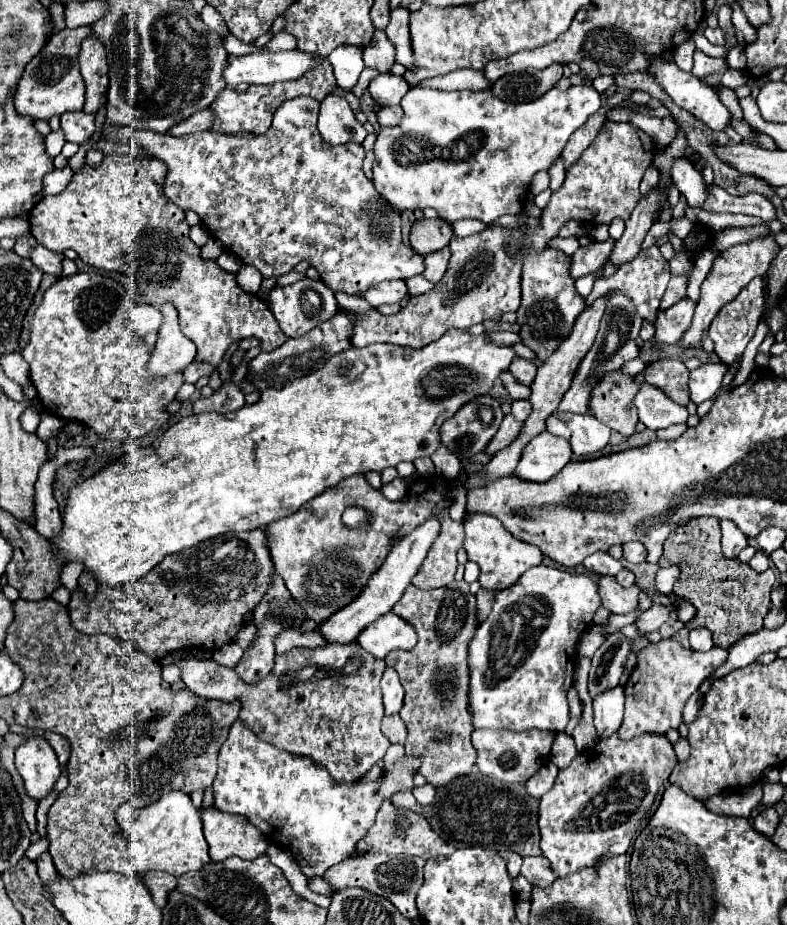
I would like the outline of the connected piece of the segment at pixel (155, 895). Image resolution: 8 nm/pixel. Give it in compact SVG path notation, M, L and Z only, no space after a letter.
M146 872L142 874L142 880L158 908L162 908L168 900L168 892L176 888L176 878L170 876L168 872Z

